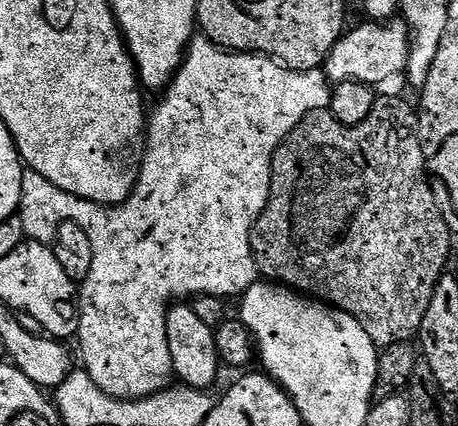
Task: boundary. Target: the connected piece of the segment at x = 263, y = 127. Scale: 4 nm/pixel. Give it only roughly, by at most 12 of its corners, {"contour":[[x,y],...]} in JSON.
{"contour":[[195,36],[119,206],[27,168],[30,241],[85,228],[82,369],[173,382],[167,311],[257,280],[271,158],[331,105]]}

